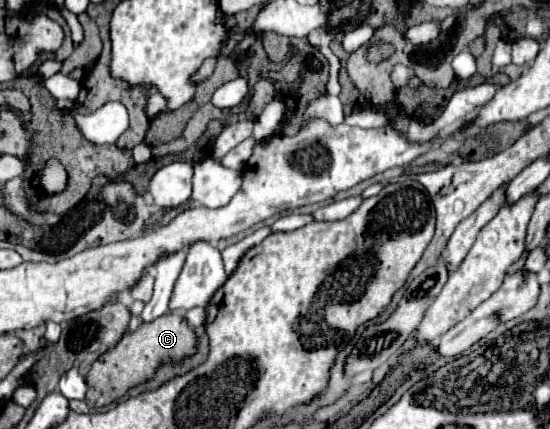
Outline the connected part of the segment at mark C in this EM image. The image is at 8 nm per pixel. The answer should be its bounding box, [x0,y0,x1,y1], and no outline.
[87,314,197,408]

